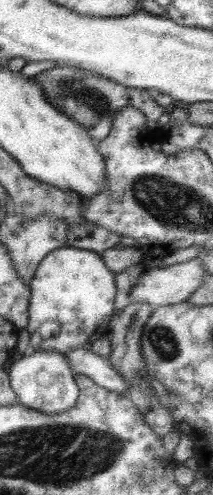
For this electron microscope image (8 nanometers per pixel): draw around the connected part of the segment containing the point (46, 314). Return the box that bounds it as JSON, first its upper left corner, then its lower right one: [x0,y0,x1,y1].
[25,247,115,354]

